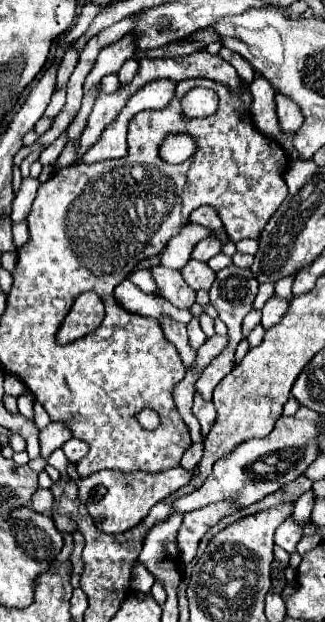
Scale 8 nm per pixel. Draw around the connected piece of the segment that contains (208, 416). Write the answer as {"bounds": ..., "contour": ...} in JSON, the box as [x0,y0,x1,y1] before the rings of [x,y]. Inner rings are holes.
{"bounds":[193,395,217,439],"contour":[[[195,395],[195,403],[193,403],[193,415],[199,419],[199,425],[201,425],[201,435],[203,439],[207,437],[211,425],[215,423],[215,417],[217,417],[217,411],[215,411],[215,405],[209,403],[209,401],[203,401],[199,395]]]}

